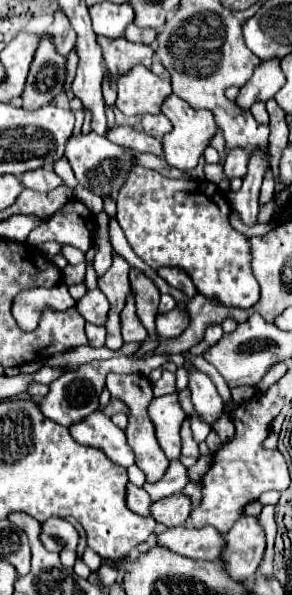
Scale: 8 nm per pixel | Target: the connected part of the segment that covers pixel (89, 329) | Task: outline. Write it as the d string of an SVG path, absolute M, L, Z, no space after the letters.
M87 323L85 333L87 333L89 339L93 339L93 343L91 343L93 347L103 347L103 343L105 343L105 327L97 327L97 325Z

